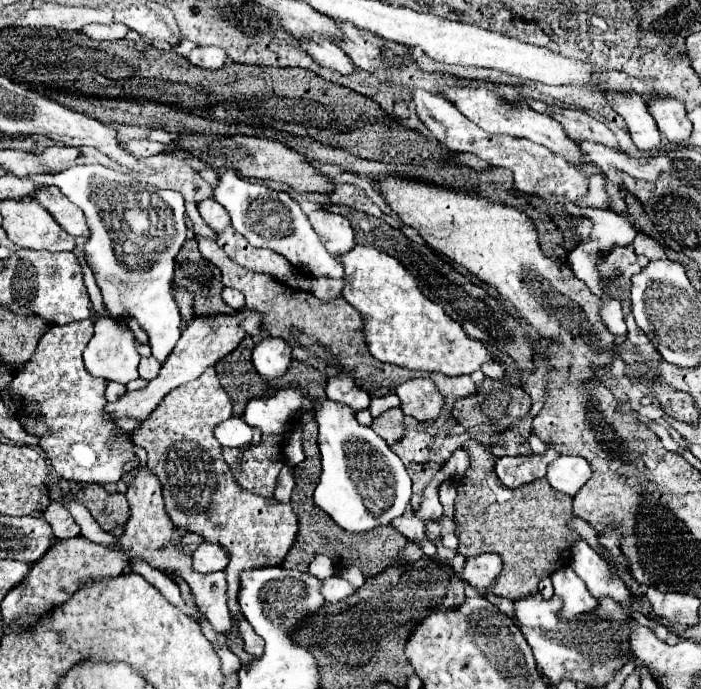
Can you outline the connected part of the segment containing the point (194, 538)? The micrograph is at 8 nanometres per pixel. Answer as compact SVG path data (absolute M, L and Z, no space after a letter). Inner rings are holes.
M187 533L181 540L181 546L185 552L193 552L203 542L203 536L196 533Z

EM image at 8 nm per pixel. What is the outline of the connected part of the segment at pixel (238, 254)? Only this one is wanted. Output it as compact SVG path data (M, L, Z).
M231 226L217 234L217 244L227 252L227 256L231 260L237 260L239 266L243 266L247 270L273 274L273 278L279 278L279 282L283 282L283 284L287 284L291 288L301 288L301 290L309 290L311 288L311 278L305 276L305 274L299 274L287 262L287 258L283 258L281 254L277 254L273 250L253 248Z

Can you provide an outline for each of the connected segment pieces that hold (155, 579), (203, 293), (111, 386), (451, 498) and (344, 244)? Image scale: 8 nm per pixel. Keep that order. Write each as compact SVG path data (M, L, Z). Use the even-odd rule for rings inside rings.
M141 560L137 562L133 562L133 566L131 566L131 570L133 572L137 572L137 574L141 574L149 584L153 584L169 602L173 602L173 606L179 606L179 610L181 612L185 612L187 610L187 604L183 602L183 598L181 598L181 590L179 590L179 586L167 576L167 574L163 574L163 572L159 572L159 570L155 570L155 568L147 568Z
M185 240L179 256L175 256L175 284L195 294L195 316L235 314L221 298L221 270L201 256L197 240Z
M109 382L109 384L107 384L105 398L107 398L109 402L115 402L115 400L119 400L123 394L125 394L125 386L123 386L123 384L115 384L115 382Z
M445 482L443 486L441 486L441 504L443 504L443 508L445 508L445 516L453 516L453 504L455 504L455 488L453 488L453 484L451 482Z
M317 208L307 218L309 218L313 230L319 234L319 238L325 240L325 248L331 254L335 254L335 256L345 254L355 244L353 228L345 216L333 214L325 208Z

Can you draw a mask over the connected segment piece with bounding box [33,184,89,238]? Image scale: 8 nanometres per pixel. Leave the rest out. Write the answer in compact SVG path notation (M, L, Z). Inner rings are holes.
M39 184L37 190L33 192L33 200L39 206L43 206L67 234L87 238L89 230L83 210L79 210L79 206L69 202L69 198L63 196L57 186Z

